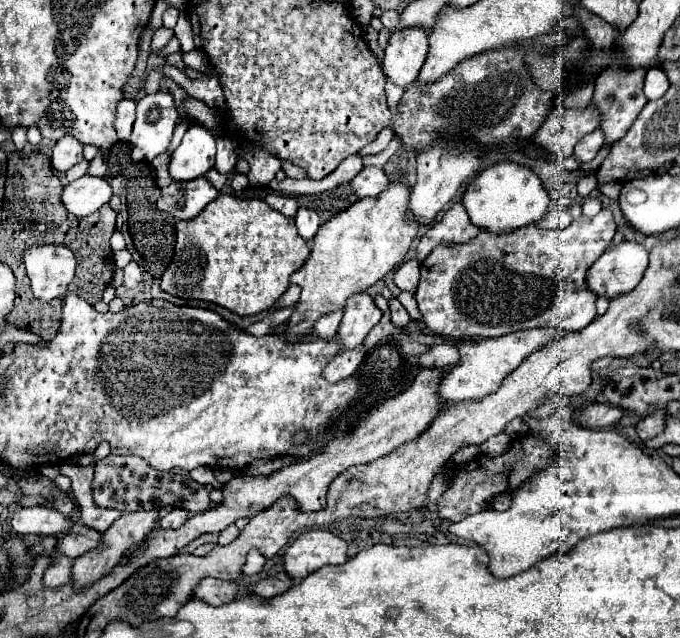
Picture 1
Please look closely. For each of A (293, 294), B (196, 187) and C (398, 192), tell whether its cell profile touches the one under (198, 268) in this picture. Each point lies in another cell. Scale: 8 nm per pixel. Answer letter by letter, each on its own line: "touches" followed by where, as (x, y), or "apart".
A: touches (281, 296)
B: touches (200, 212)
C: touches (303, 263)

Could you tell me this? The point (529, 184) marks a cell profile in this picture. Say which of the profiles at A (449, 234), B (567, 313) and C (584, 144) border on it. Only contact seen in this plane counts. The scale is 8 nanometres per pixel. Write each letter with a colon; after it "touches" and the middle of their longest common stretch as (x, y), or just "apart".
A: touches (469, 217)
B: touches (507, 231)
C: apart

